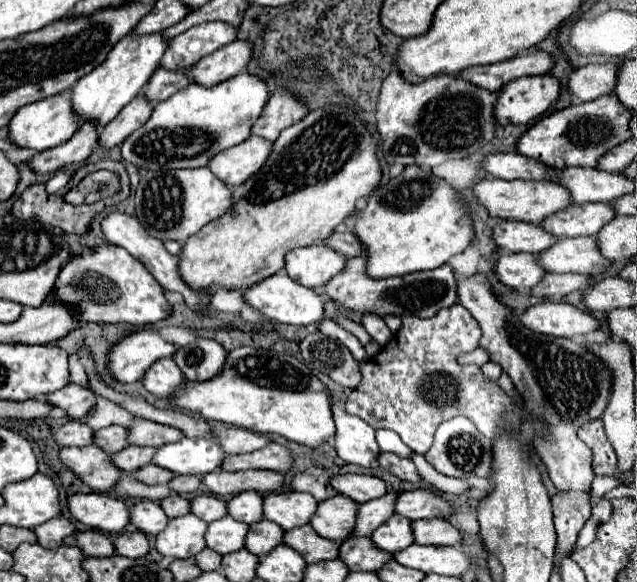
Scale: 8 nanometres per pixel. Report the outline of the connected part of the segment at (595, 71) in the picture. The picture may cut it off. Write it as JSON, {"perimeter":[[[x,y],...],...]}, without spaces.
{"perimeter":[[[588,64],[582,68],[576,68],[568,76],[568,92],[580,100],[590,102],[598,96],[610,94],[614,90],[618,76],[616,64]]]}

